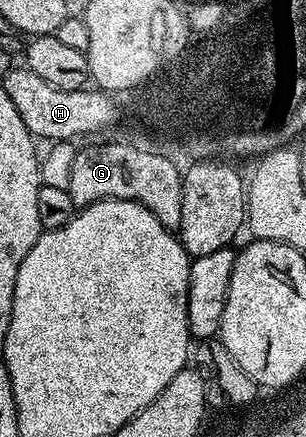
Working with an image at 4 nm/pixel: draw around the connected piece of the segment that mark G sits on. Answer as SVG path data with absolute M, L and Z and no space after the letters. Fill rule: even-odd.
M130 142L124 144L89 144L86 148L78 147L74 154L74 162L71 167L71 180L67 190L71 194L71 202L75 202L78 210L91 206L100 200L130 200L139 202L163 222L163 226L170 230L180 229L183 214L183 186L181 185L182 175L175 170L170 159L162 155L148 153L139 150Z

